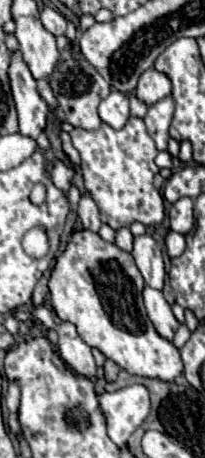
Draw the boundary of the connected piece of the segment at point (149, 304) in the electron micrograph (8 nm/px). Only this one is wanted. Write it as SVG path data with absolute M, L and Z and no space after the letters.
M150 286L144 288L144 306L146 306L146 312L148 312L148 318L152 320L156 332L166 338L166 340L174 340L174 334L180 326L180 322L174 318L168 302L164 300L162 292L160 290L154 290Z

